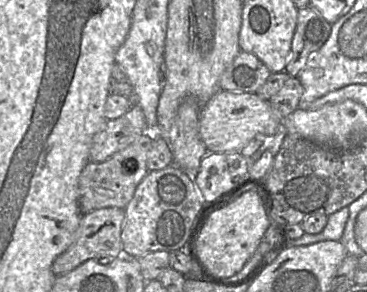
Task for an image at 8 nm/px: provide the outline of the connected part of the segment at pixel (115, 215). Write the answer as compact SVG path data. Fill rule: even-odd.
M116 207L102 208L82 216L72 244L52 263L55 276L66 274L89 259L115 259L122 250L121 229L124 221L124 209Z

